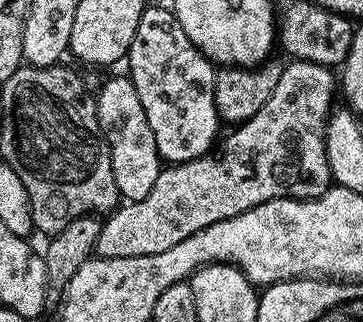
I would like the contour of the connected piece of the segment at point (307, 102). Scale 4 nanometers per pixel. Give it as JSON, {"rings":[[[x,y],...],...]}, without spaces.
{"rings":[[[299,59],[288,62],[272,97],[261,111],[251,120],[238,124],[232,130],[235,132],[227,140],[224,138],[217,149],[201,156],[200,159],[164,166],[146,197],[141,197],[141,201],[124,202],[110,212],[103,219],[103,228],[95,242],[95,255],[101,259],[112,259],[165,253],[165,249],[173,249],[173,245],[185,241],[185,237],[217,221],[237,217],[270,199],[321,197],[333,183],[325,128],[333,110],[331,102],[334,101],[335,95],[337,99],[337,75],[332,68]]]}

